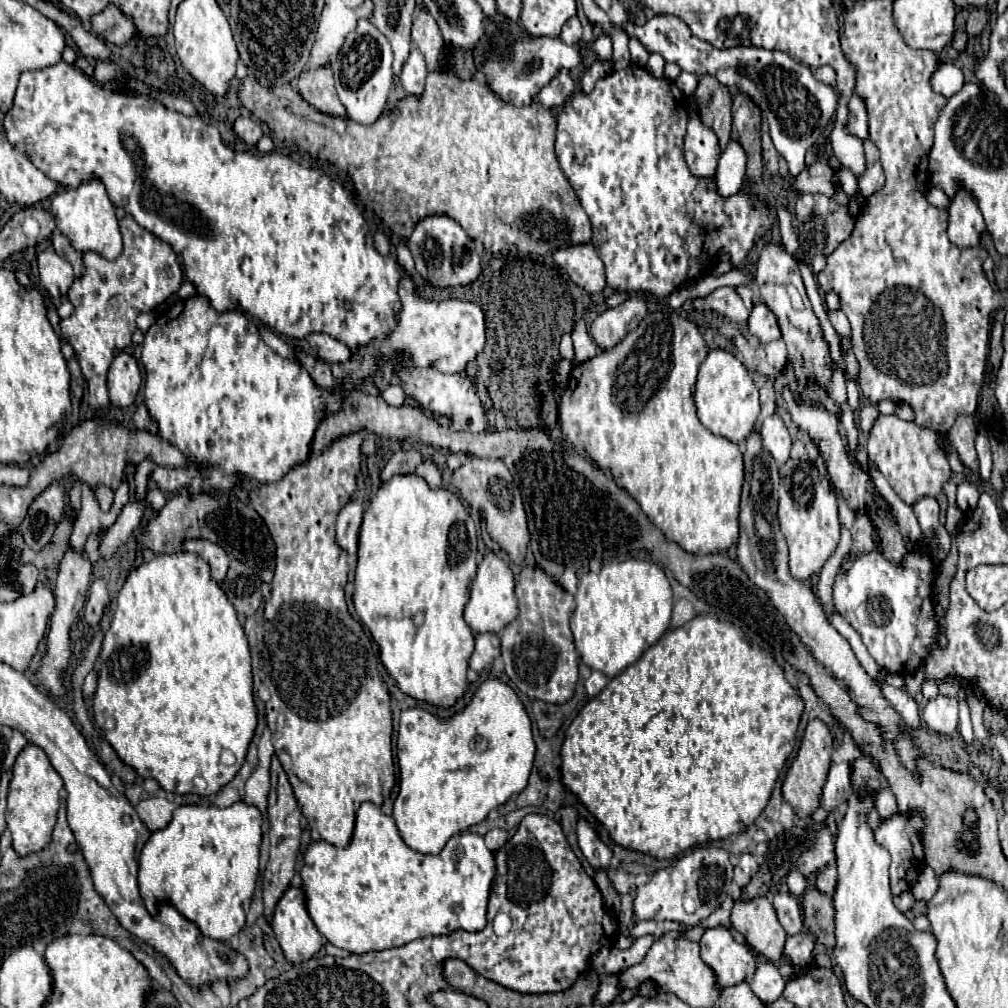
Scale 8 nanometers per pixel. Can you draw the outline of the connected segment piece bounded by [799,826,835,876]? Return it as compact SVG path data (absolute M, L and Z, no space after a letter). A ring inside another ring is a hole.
M823 826L817 830L817 842L813 844L813 848L801 854L799 870L805 876L811 876L813 872L825 868L833 860L835 860L835 836L827 826Z

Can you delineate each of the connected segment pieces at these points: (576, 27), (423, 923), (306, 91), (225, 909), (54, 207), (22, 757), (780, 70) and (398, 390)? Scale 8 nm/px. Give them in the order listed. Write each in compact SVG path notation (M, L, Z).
M573 16L565 22L565 28L561 32L561 40L565 44L575 44L575 42L581 40L581 22L579 22L577 16Z
M363 802L361 808L357 810L357 820L355 820L355 832L353 832L353 838L351 838L351 844L347 848L337 848L325 840L319 840L319 842L311 842L303 854L303 866L299 870L299 878L301 878L301 890L303 890L303 896L305 896L305 904L307 904L307 912L313 920L313 924L317 926L317 930L321 932L321 936L337 946L337 948L343 948L351 954L365 954L365 952L381 952L385 948L399 948L401 944L409 944L417 938L425 938L425 936L441 936L441 934L449 934L449 932L455 932L455 930L467 930L467 932L475 932L475 930L483 930L487 920L485 920L485 914L487 914L487 898L489 898L489 890L491 890L491 882L493 882L493 874L495 874L495 860L493 860L493 852L487 850L485 842L483 842L483 836L479 834L473 834L473 832L463 832L463 834L457 834L453 836L445 848L439 852L439 854L421 854L421 852L415 852L411 850L403 838L399 836L399 830L393 822L391 816L385 816L381 812L379 806L371 804L371 802Z
M331 68L323 70L311 70L299 76L299 94L307 104L317 108L323 114L347 118L343 104L337 98L335 86L333 86L333 74Z
M245 802L231 804L229 808L213 806L181 806L173 812L167 828L151 834L139 858L139 890L141 898L151 912L159 914L161 904L171 904L181 916L197 924L203 936L211 940L229 942L237 936L247 922L247 912L259 874L259 848L261 848L261 812Z
M91 176L77 188L59 190L51 200L51 212L55 216L56 227L71 240L75 250L81 252L95 250L109 260L115 260L121 254L123 242L121 242L119 222L115 216L115 206L111 204L105 186L97 176Z
M27 744L13 764L13 776L7 798L7 826L13 834L13 848L17 850L17 854L27 856L29 852L37 852L47 846L47 842L51 840L53 826L57 822L61 788L63 780L51 766L47 754L39 746Z
M655 16L647 20L645 26L635 26L629 22L623 28L629 36L637 38L649 54L657 52L665 58L665 62L673 62L683 72L697 74L699 78L711 74L731 92L739 92L755 102L755 106L761 110L761 118L769 124L769 134L777 152L787 160L789 172L797 176L805 168L803 158L807 148L811 148L823 136L837 106L835 88L817 82L805 64L795 62L779 50L765 50L755 46L735 46L725 50L713 48L705 40L693 36L689 26L675 16Z
M389 386L387 390L381 392L381 398L387 402L387 404L393 404L393 406L401 406L403 400L405 400L405 392L401 386Z

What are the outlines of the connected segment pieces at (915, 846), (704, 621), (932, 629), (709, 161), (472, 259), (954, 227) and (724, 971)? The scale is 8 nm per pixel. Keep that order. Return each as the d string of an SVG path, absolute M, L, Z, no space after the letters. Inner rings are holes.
M895 814L895 816L883 820L881 826L873 830L877 844L881 844L891 854L891 868L889 868L889 872L891 872L891 894L893 896L909 890L911 882L917 880L919 872L925 866L923 846L921 846L921 840L919 840L921 828L923 828L923 820L921 818L911 818L911 816Z
M695 616L685 626L677 630L667 630L659 638L659 642L647 648L635 664L627 666L601 690L595 700L587 702L581 708L577 718L567 728L565 742L561 746L561 782L569 792L579 798L579 802L589 810L589 814L601 822L601 826L609 832L609 838L615 844L657 860L671 860L685 850L729 838L731 834L737 834L743 826L751 826L755 822L755 818L765 810L775 780L779 778L779 772L793 750L801 712L803 702L799 694L785 680L783 670L775 664L771 654L763 652L759 646L751 646L745 640L743 632L733 624L721 622L715 616Z
M871 552L857 556L847 574L837 574L833 584L833 602L837 612L859 632L863 644L869 654L877 662L879 668L897 674L909 674L917 670L923 660L929 656L929 648L937 640L937 626L934 602L933 584L935 580L935 562L927 552L909 552L901 566L891 564L881 556L881 552Z
M695 112L689 114L687 122L687 134L685 134L685 148L683 156L687 162L689 172L697 178L711 178L717 168L717 158L719 158L719 144L717 136L701 124L699 116Z
M427 216L421 220L407 240L407 246L415 258L417 272L433 286L467 286L481 274L481 258L475 250L473 240L449 216Z
M957 186L947 212L949 212L949 240L959 248L977 246L979 236L985 230L985 222L973 196L965 192L965 188Z
M709 928L701 938L701 958L713 970L719 990L749 980L757 968L755 956L745 944L737 944L723 928Z

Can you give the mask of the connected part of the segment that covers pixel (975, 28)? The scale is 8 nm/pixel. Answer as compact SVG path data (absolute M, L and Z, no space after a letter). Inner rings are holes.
M971 8L969 18L967 18L967 34L979 36L985 24L987 24L987 12L983 8Z

